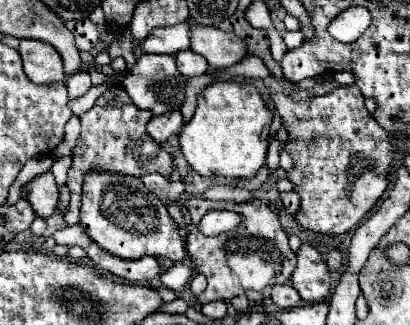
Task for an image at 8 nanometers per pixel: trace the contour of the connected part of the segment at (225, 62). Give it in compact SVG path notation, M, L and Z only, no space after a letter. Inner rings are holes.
M191 24L191 50L201 54L213 70L229 68L247 56L247 44L231 32L223 32L213 26Z

